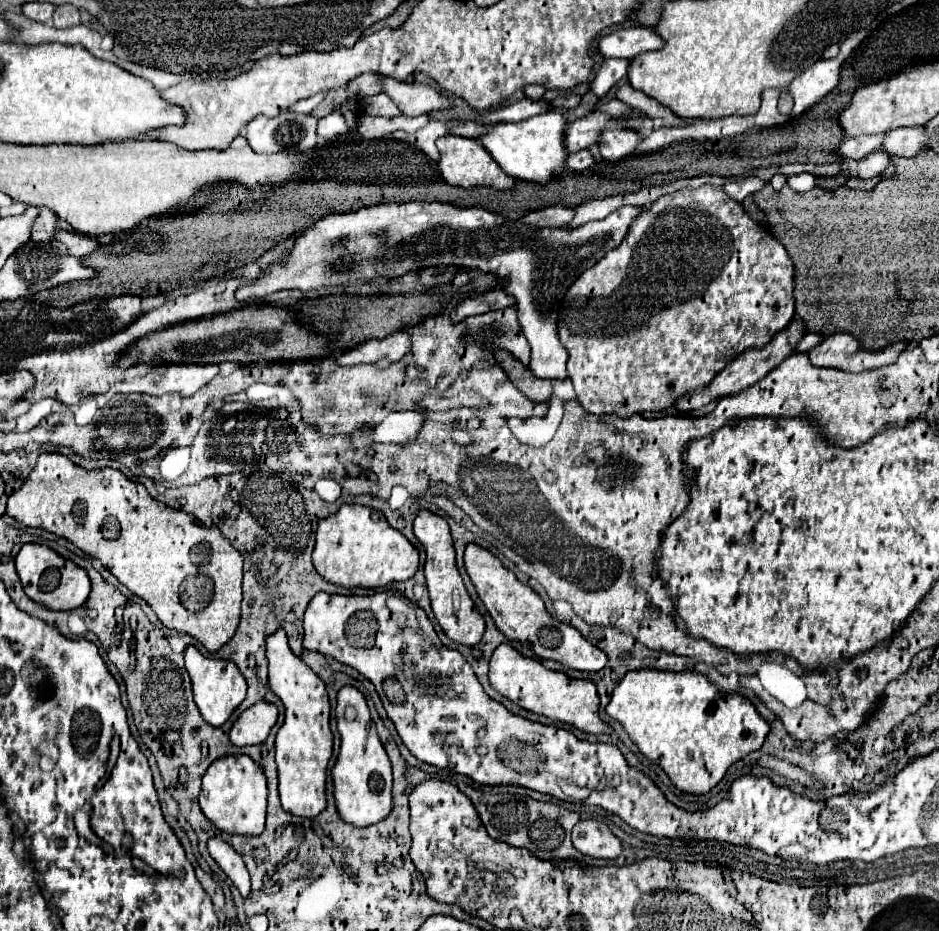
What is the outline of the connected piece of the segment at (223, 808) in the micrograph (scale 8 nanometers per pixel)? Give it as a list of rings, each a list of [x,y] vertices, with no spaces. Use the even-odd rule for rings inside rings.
[[[225,756],[215,760],[203,776],[199,806],[207,820],[227,834],[257,836],[265,828],[267,780],[263,770],[249,756]]]

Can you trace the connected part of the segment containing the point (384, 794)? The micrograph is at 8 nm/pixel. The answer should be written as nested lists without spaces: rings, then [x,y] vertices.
[[[343,686],[337,694],[337,708],[335,708],[335,716],[337,716],[337,730],[341,734],[341,750],[337,756],[337,762],[333,766],[333,796],[335,796],[335,806],[339,816],[359,828],[371,826],[379,820],[383,820],[389,810],[391,810],[391,764],[389,758],[385,754],[385,748],[381,744],[381,740],[377,738],[377,730],[375,724],[371,724],[369,718],[369,708],[365,702],[365,696],[355,688],[355,686]]]

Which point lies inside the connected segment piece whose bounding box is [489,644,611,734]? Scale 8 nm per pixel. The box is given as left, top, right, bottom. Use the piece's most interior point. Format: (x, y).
(524, 681)

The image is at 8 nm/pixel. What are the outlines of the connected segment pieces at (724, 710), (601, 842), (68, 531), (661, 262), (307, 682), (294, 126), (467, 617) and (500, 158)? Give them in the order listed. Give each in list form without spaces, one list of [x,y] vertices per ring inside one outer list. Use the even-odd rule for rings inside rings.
[[[647,668],[627,672],[627,674],[623,676],[623,680],[615,686],[615,690],[613,690],[613,694],[611,694],[611,702],[607,704],[605,712],[607,712],[607,716],[611,716],[613,720],[621,722],[623,730],[629,734],[629,738],[633,740],[633,744],[637,744],[639,752],[641,752],[643,756],[647,756],[651,762],[655,762],[657,766],[661,766],[663,772],[671,778],[671,782],[673,782],[681,792],[685,792],[685,794],[695,794],[695,796],[707,794],[713,786],[717,786],[717,784],[721,782],[721,778],[725,776],[725,772],[729,770],[729,766],[731,766],[733,762],[745,758],[747,754],[759,750],[761,744],[763,744],[763,740],[765,740],[765,736],[769,734],[769,724],[757,714],[755,706],[753,706],[747,698],[743,698],[743,696],[739,696],[739,694],[723,694],[723,692],[719,692],[719,688],[713,686],[713,684],[709,684],[707,678],[705,678],[703,674],[699,674],[699,672],[659,672],[659,670],[647,670]]]
[[[599,820],[577,822],[573,828],[573,846],[585,856],[603,860],[615,860],[623,852],[619,838],[615,838],[607,824]]]
[[[43,452],[37,458],[35,468],[31,470],[31,474],[27,476],[27,482],[23,482],[21,490],[15,492],[9,502],[7,502],[7,514],[13,516],[15,520],[23,522],[25,526],[33,526],[33,528],[43,528],[47,532],[53,532],[57,536],[67,538],[69,542],[73,542],[75,546],[79,546],[85,554],[91,554],[93,558],[99,558],[103,562],[103,566],[121,582],[125,584],[133,594],[137,594],[139,598],[143,598],[151,610],[157,614],[157,618],[167,626],[167,628],[175,628],[179,632],[187,632],[189,636],[197,638],[199,642],[203,642],[203,646],[209,652],[217,652],[237,630],[239,624],[239,606],[241,606],[241,576],[243,576],[243,558],[239,554],[239,550],[235,550],[231,546],[231,542],[219,532],[217,526],[201,526],[199,520],[195,520],[191,514],[183,512],[183,510],[173,510],[169,506],[163,506],[161,502],[157,502],[155,498],[149,496],[147,488],[139,482],[129,480],[121,470],[113,470],[113,468],[95,468],[95,470],[85,470],[77,464],[73,464],[65,454],[59,452]]]
[[[707,184],[707,186],[701,186],[701,188],[683,188],[683,190],[679,190],[679,192],[675,192],[675,194],[663,196],[663,198],[655,200],[639,218],[635,218],[635,222],[631,224],[631,228],[629,228],[625,240],[619,244],[619,248],[615,248],[615,250],[611,250],[609,254],[605,254],[599,262],[595,262],[591,268],[587,268],[587,270],[569,286],[569,290],[567,290],[565,298],[563,298],[563,306],[561,306],[561,310],[559,310],[559,318],[557,318],[557,334],[559,334],[559,342],[563,342],[563,346],[565,346],[567,352],[569,352],[567,376],[569,376],[569,380],[571,380],[573,386],[575,386],[577,400],[581,402],[581,406],[583,406],[587,412],[591,412],[591,414],[617,414],[617,416],[621,416],[621,418],[627,418],[627,416],[639,414],[639,412],[659,412],[659,410],[667,410],[667,408],[675,406],[675,402],[677,402],[683,394],[689,394],[691,390],[707,388],[707,386],[711,384],[711,380],[713,380],[733,358],[737,358],[741,352],[751,350],[751,348],[763,348],[779,330],[783,330],[783,328],[793,320],[793,314],[795,314],[795,300],[793,300],[793,264],[791,264],[791,258],[789,258],[785,246],[783,246],[779,240],[775,240],[767,230],[763,230],[759,224],[755,224],[755,222],[747,216],[747,212],[743,210],[743,206],[741,206],[739,202],[731,200],[731,198],[723,192],[723,188],[717,188],[717,186],[709,186],[709,184]]]
[[[277,628],[265,644],[269,662],[269,690],[285,706],[285,722],[275,738],[275,762],[279,768],[279,796],[285,812],[303,818],[315,818],[325,808],[325,770],[333,752],[333,734],[329,728],[329,698],[323,680],[291,652],[287,634]]]
[[[283,112],[277,118],[257,116],[247,124],[247,142],[259,154],[305,152],[317,148],[317,122],[313,114]]]
[[[421,510],[417,514],[413,526],[415,526],[415,536],[423,544],[425,554],[427,554],[423,570],[425,570],[425,578],[427,578],[431,608],[433,608],[433,614],[435,614],[439,626],[443,628],[447,638],[451,638],[459,644],[465,644],[465,646],[475,646],[481,640],[483,632],[485,632],[485,620],[475,610],[473,600],[469,598],[469,594],[465,590],[465,584],[459,576],[459,570],[455,566],[455,550],[453,550],[447,520],[439,514],[429,512],[429,510]]]
[[[551,110],[523,122],[497,124],[491,132],[483,134],[479,140],[487,148],[487,152],[491,152],[491,156],[503,168],[505,174],[517,180],[547,184],[567,168],[567,148],[565,148],[567,126],[569,126],[567,118],[561,112]]]

